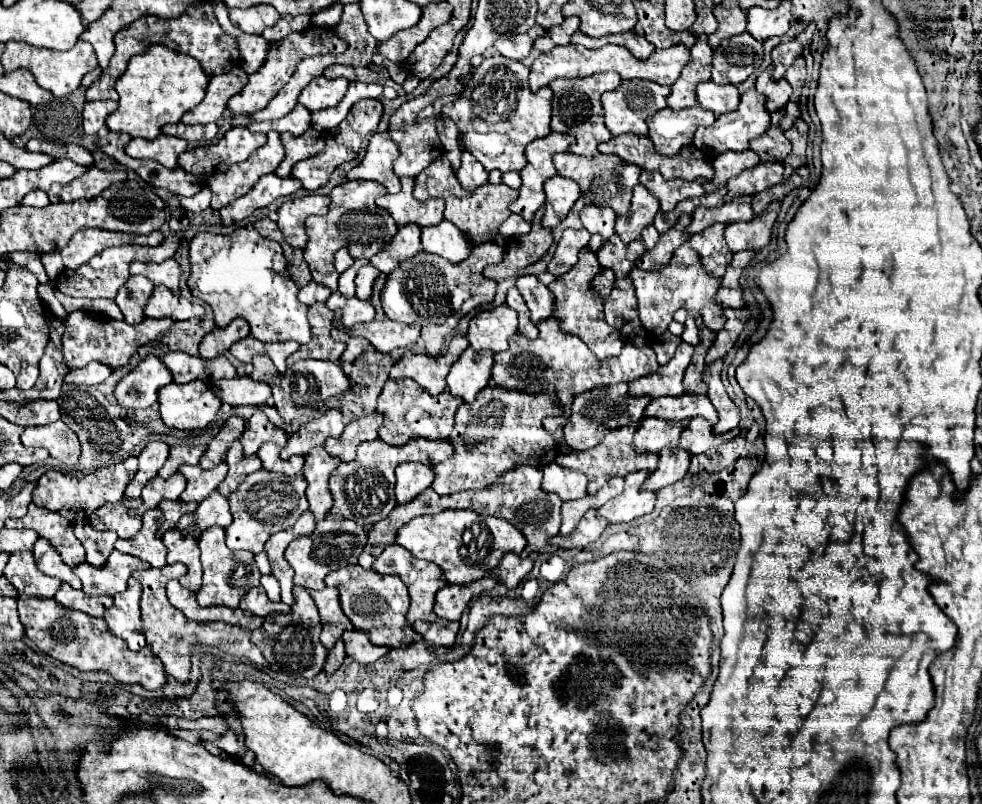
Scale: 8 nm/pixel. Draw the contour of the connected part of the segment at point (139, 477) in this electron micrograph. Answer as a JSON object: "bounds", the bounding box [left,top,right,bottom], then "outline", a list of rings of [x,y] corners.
{"bounds":[125,442,169,498],"outline":[[[149,442],[143,452],[137,456],[139,458],[139,470],[135,474],[135,478],[129,482],[127,490],[125,490],[125,496],[129,498],[137,498],[141,496],[141,490],[143,486],[153,478],[157,476],[159,468],[165,464],[167,460],[167,454],[169,454],[169,446],[165,442]]]}

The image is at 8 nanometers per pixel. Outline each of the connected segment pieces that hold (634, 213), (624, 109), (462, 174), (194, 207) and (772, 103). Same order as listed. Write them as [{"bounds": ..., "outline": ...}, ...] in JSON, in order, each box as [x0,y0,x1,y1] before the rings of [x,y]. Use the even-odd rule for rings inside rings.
[{"bounds":[615,184,659,242],"outline":[[[637,184],[633,188],[633,200],[631,208],[625,216],[619,216],[615,222],[615,232],[623,242],[633,242],[641,236],[641,230],[649,224],[653,224],[653,216],[659,210],[659,202],[655,196],[649,194],[649,190],[643,184]]]},{"bounds":[601,80,671,136],"outline":[[[631,80],[623,82],[615,92],[605,92],[601,96],[605,126],[611,130],[613,136],[635,132],[647,134],[647,118],[667,106],[667,96],[671,94],[671,86],[659,86],[649,80]]]},{"bounds":[457,152,489,190],"outline":[[[463,152],[463,162],[461,162],[461,168],[457,170],[457,178],[459,178],[459,182],[463,184],[463,188],[475,190],[475,188],[487,184],[489,174],[487,174],[485,168],[477,162],[475,156],[471,156],[469,152]]]},{"bounds":[177,186,211,214],"outline":[[[205,186],[205,188],[201,188],[199,194],[195,194],[193,198],[177,198],[177,200],[179,200],[181,208],[185,208],[185,210],[189,210],[189,212],[193,212],[193,214],[199,214],[199,212],[203,212],[203,210],[209,208],[211,190]]]},{"bounds":[755,72,791,112],"outline":[[[761,72],[757,76],[755,88],[761,94],[765,94],[765,98],[767,98],[767,110],[769,112],[775,112],[779,108],[785,108],[787,100],[791,98],[791,86],[789,86],[789,82],[785,78],[773,80],[769,72]]]}]

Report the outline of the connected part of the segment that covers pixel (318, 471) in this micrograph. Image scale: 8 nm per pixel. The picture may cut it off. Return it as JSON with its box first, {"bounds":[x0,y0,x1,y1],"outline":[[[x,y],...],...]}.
{"bounds":[305,448,339,522],"outline":[[[313,448],[309,454],[307,454],[307,458],[305,458],[305,480],[309,482],[309,486],[307,486],[307,500],[309,500],[309,510],[315,514],[315,520],[319,522],[319,520],[323,520],[323,516],[329,512],[329,508],[333,506],[333,498],[331,498],[331,492],[329,492],[329,476],[331,476],[331,472],[339,466],[339,458],[335,458],[335,456],[331,456],[325,448]]]}

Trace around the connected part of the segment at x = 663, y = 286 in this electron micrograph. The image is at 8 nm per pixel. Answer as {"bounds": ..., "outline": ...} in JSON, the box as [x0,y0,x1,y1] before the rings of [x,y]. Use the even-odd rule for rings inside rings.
{"bounds":[629,242,725,336],"outline":[[[685,242],[683,246],[677,248],[675,256],[671,258],[671,264],[667,264],[659,270],[651,270],[651,272],[633,268],[629,276],[635,284],[637,298],[639,298],[639,320],[651,336],[665,334],[675,310],[679,310],[679,308],[697,310],[699,314],[703,314],[703,322],[711,330],[715,330],[715,326],[719,324],[719,318],[723,318],[723,324],[725,324],[723,306],[717,302],[717,290],[721,286],[721,278],[709,274],[703,268],[699,254],[691,248],[689,242]],[[699,280],[703,280],[703,284]]]}

